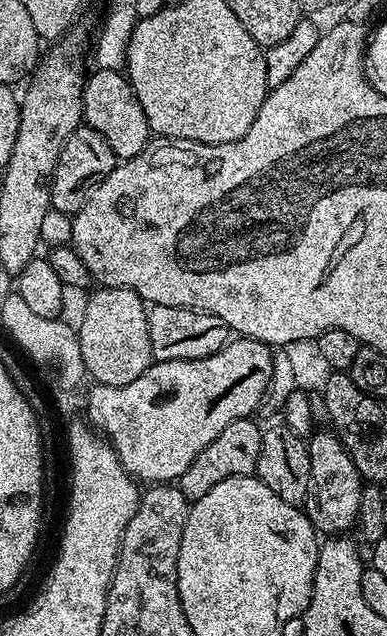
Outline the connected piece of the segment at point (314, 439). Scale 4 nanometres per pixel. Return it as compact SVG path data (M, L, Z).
M317 429L308 436L307 446L311 457L311 477L307 481L307 497L303 504L305 515L311 525L325 537L336 537L354 530L363 480L355 461L332 430Z

